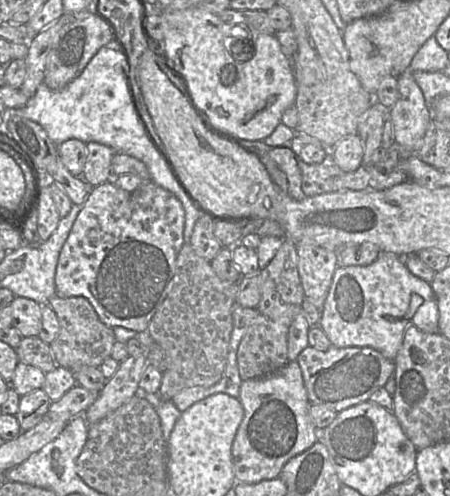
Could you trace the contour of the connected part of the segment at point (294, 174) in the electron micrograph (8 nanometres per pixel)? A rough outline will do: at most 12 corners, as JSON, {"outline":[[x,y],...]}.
{"outline":[[289,146],[260,156],[273,182],[302,200],[298,159]]}

